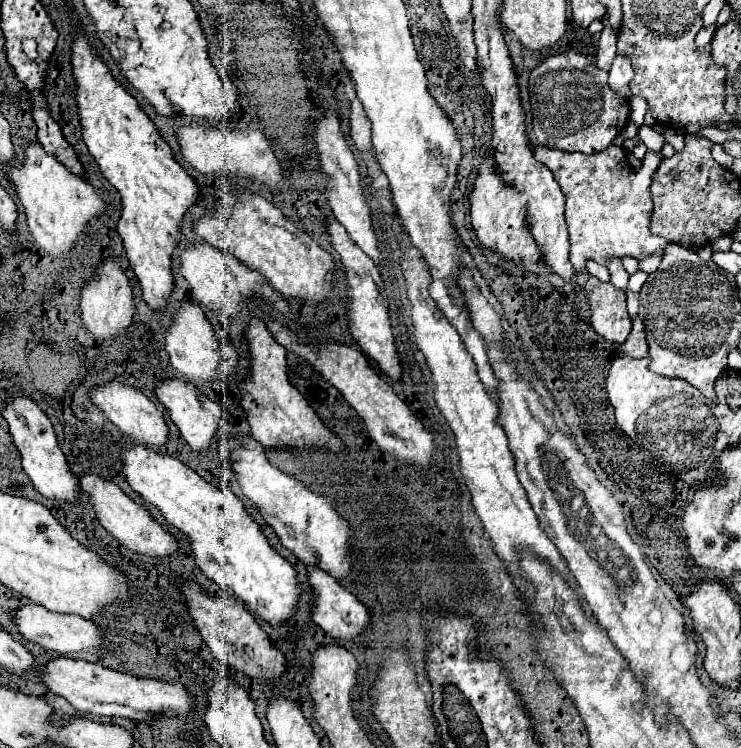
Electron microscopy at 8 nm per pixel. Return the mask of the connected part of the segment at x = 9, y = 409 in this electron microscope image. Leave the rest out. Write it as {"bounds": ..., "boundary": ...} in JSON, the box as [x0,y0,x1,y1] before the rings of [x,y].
{"bounds":[4,397,84,505],"boundary":[[[18,397],[6,405],[4,417],[10,425],[10,435],[14,439],[14,445],[18,447],[18,451],[22,455],[22,467],[24,467],[26,475],[32,479],[34,489],[38,493],[42,493],[44,497],[54,499],[58,503],[78,505],[84,497],[82,489],[78,487],[78,475],[72,473],[46,413],[42,409],[36,409],[36,403],[32,399]]]}

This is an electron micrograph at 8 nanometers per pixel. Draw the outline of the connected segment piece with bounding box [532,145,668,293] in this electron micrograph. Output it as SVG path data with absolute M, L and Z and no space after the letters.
M542 145L532 147L532 153L540 163L544 163L552 171L554 179L558 181L566 197L566 223L570 229L572 263L580 263L574 265L574 277L570 281L562 281L562 277L552 273L550 267L546 265L546 279L550 279L550 283L554 283L556 289L560 289L562 293L570 293L573 287L576 287L578 277L584 271L588 259L596 259L602 265L606 265L626 255L636 259L646 259L656 251L666 249L668 245L666 239L652 235L648 229L650 211L652 211L649 187L652 175L663 159L660 152L648 150L645 165L642 165L638 171L630 167L625 150L616 145L610 145L608 149L594 155L578 155L578 153L570 155Z

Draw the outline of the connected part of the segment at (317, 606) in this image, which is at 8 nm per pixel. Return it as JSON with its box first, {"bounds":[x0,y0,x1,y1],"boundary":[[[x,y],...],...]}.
{"bounds":[308,567,370,641],"boundary":[[[308,567],[308,575],[310,575],[310,585],[314,589],[312,621],[318,623],[332,639],[336,641],[354,639],[370,627],[370,611],[350,591],[346,591],[334,577],[326,575],[326,571],[318,567]]]}

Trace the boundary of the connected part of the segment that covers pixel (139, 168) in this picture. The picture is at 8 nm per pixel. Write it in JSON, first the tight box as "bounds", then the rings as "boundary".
{"bounds":[72,31,202,311],"boundary":[[[78,31],[78,39],[72,45],[72,67],[78,83],[76,99],[84,143],[100,165],[102,175],[122,195],[122,217],[116,229],[124,241],[130,265],[138,281],[142,281],[144,301],[154,311],[166,311],[166,303],[176,289],[172,253],[184,239],[180,227],[186,215],[202,199],[200,187],[174,159],[170,145],[140,109],[138,101],[110,75],[82,31]]]}

